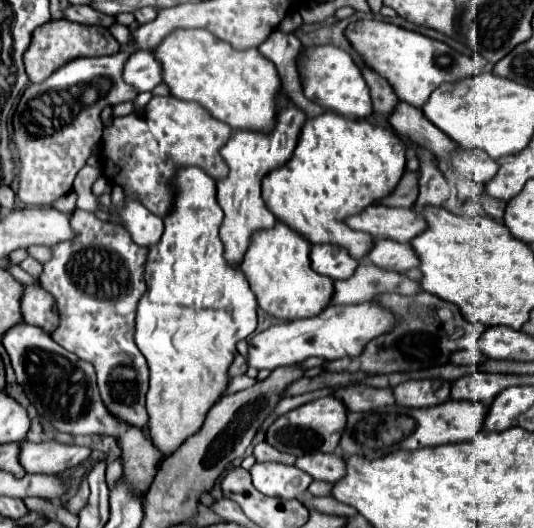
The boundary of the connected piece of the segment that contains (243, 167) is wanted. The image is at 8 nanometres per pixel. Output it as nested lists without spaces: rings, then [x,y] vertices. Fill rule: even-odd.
[[[283,88],[277,92],[275,104],[277,104],[277,116],[275,116],[275,126],[271,132],[235,130],[231,138],[225,142],[225,146],[221,148],[221,156],[229,166],[229,174],[217,180],[217,202],[221,204],[225,212],[225,220],[221,224],[221,240],[225,244],[225,258],[233,264],[243,260],[243,254],[249,246],[249,238],[255,230],[271,228],[275,224],[275,216],[267,208],[261,196],[261,180],[265,174],[269,174],[277,166],[283,166],[291,158],[301,126],[307,118],[307,114],[287,96]]]

